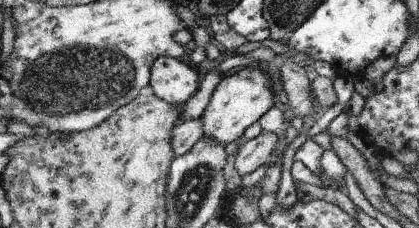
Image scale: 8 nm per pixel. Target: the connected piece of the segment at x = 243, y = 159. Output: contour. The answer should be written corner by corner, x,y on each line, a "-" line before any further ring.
261,131
255,138
239,146
233,162
237,173
244,176
253,172
257,167
268,164
277,142
279,140
272,131

